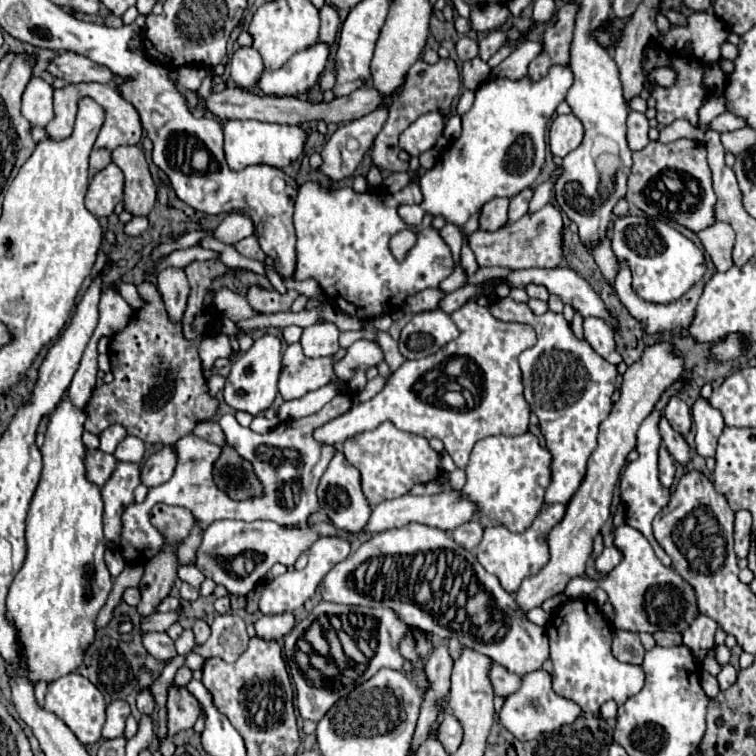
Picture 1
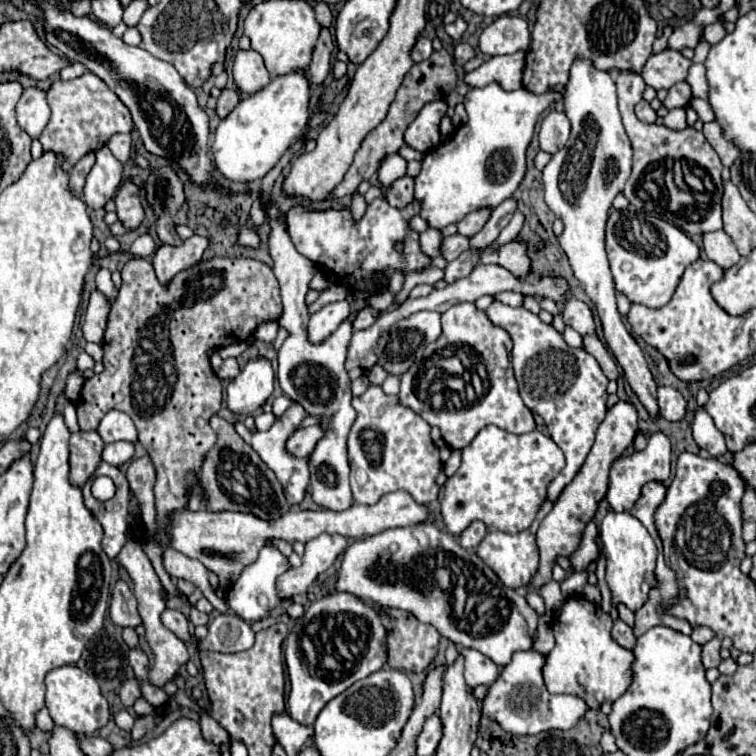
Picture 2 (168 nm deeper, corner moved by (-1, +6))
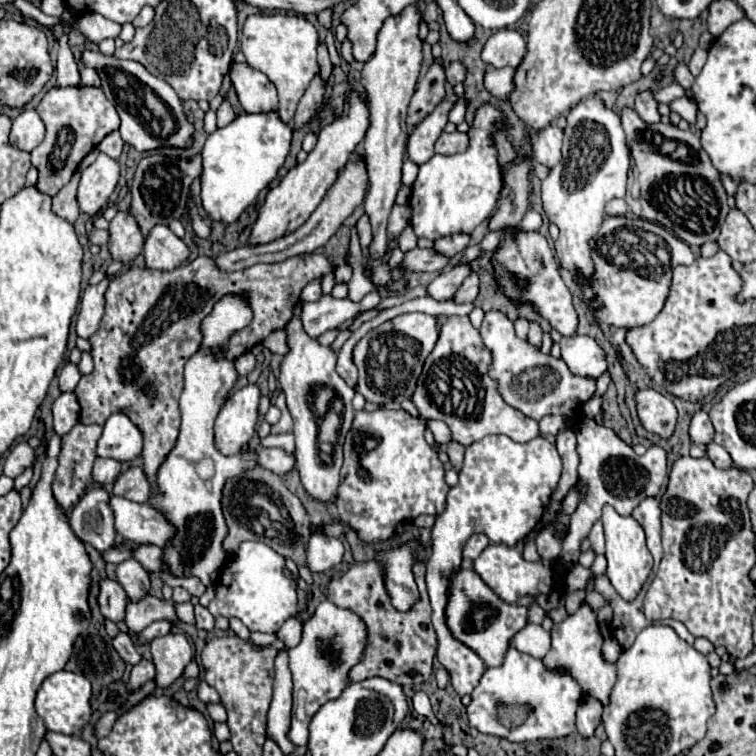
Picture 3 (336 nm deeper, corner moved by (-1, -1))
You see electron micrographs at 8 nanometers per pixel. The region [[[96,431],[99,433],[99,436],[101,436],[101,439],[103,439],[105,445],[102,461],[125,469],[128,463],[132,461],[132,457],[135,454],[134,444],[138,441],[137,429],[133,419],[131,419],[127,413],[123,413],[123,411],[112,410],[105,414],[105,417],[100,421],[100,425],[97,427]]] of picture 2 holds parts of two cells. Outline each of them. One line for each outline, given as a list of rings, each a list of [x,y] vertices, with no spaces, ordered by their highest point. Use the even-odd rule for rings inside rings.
[[[119,410],[106,413],[96,431],[103,439],[104,445],[117,441],[132,441],[135,444],[138,441],[135,422],[127,413]]]
[[[117,441],[105,445],[102,454],[102,461],[125,469],[128,463],[132,461],[135,454],[135,445],[132,441]]]

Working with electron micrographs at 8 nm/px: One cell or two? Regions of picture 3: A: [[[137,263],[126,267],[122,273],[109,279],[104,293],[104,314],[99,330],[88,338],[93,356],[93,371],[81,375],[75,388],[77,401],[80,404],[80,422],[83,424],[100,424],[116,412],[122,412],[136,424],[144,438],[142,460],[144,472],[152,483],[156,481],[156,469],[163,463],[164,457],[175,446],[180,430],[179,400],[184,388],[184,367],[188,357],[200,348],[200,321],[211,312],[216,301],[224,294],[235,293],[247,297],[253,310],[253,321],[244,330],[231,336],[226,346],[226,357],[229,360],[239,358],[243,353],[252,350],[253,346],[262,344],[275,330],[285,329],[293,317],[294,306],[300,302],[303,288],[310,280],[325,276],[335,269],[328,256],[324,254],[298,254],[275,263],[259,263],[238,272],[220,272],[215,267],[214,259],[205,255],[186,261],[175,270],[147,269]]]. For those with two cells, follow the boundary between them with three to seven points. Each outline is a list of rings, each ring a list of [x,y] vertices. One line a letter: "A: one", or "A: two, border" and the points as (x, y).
A: one

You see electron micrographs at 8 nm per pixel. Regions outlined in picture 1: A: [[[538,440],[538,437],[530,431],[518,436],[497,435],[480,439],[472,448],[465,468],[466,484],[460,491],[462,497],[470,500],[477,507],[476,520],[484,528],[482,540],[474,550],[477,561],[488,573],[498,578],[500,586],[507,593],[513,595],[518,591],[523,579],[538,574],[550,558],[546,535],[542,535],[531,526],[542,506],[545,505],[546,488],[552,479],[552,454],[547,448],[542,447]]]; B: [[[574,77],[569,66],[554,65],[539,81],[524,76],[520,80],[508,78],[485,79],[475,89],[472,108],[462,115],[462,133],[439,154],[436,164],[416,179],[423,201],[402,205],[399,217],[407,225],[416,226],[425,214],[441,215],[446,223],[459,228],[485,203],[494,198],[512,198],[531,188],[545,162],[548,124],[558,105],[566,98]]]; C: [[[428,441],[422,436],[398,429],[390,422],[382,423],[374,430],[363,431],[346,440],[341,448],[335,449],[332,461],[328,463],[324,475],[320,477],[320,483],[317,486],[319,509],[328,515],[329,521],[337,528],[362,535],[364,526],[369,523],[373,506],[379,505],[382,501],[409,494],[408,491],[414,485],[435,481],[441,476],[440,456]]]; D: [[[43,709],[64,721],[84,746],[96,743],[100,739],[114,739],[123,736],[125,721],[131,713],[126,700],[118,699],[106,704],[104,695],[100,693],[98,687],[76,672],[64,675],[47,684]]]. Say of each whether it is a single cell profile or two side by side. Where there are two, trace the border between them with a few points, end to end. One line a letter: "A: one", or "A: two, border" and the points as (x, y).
A: two, border (531, 526), (521, 532), (511, 531), (501, 524), (484, 528)
B: one
C: two, border (341, 448), (344, 457), (359, 473), (361, 491), (365, 499), (372, 506)
D: two, border (107, 704), (105, 720), (101, 730), (103, 738)

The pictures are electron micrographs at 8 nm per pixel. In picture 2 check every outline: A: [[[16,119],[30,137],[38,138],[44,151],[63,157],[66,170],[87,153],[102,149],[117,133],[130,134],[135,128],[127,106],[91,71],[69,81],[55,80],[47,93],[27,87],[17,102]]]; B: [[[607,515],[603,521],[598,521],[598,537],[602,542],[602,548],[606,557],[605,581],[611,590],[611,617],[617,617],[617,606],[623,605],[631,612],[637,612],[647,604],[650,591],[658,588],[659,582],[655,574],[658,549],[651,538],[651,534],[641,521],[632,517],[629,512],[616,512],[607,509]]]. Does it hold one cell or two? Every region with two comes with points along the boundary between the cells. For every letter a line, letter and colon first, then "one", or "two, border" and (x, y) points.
A: two, border (46, 93), (50, 114), (40, 135), (37, 137)
B: one

